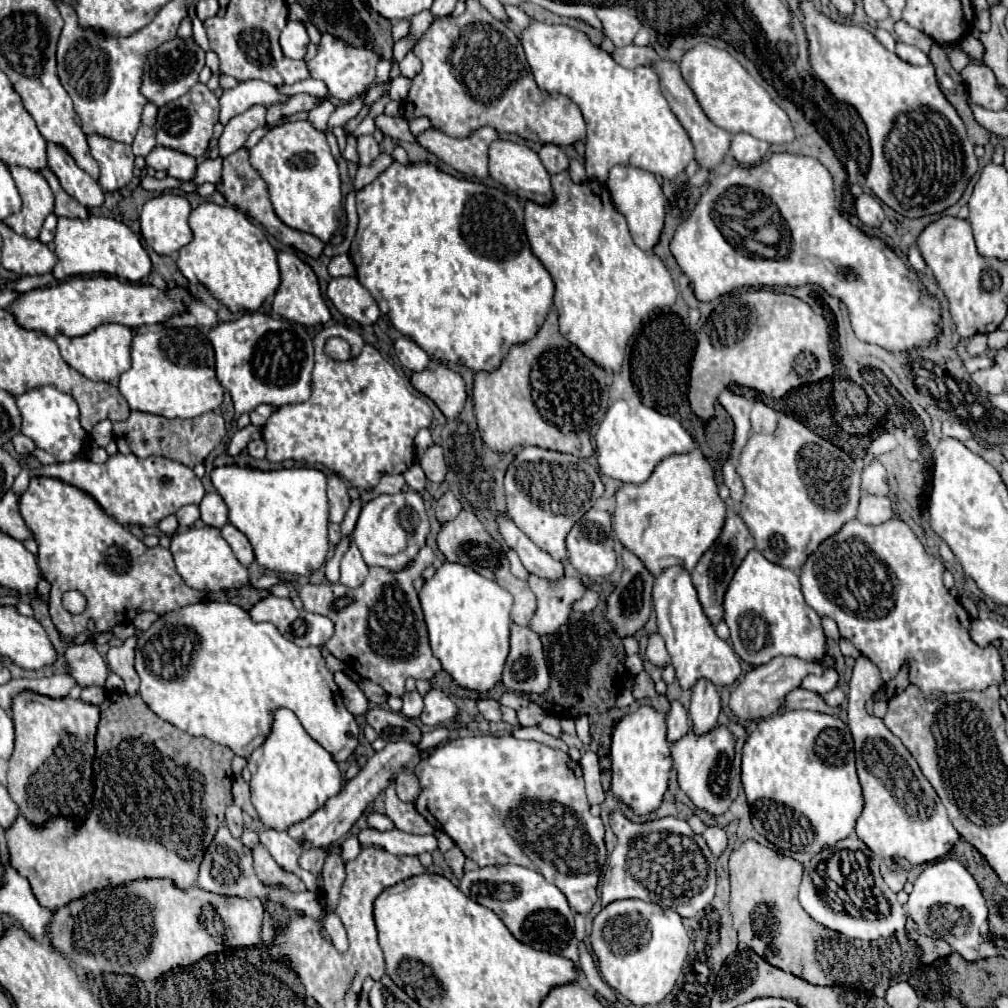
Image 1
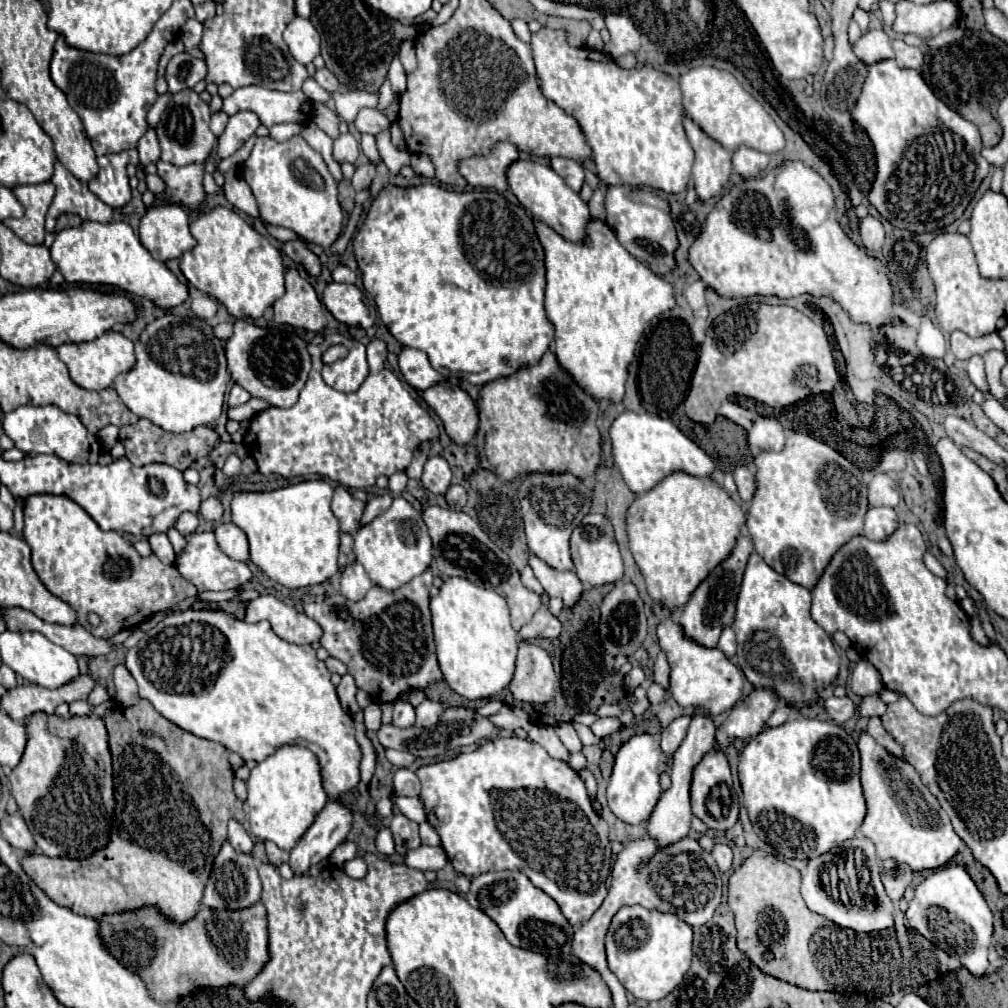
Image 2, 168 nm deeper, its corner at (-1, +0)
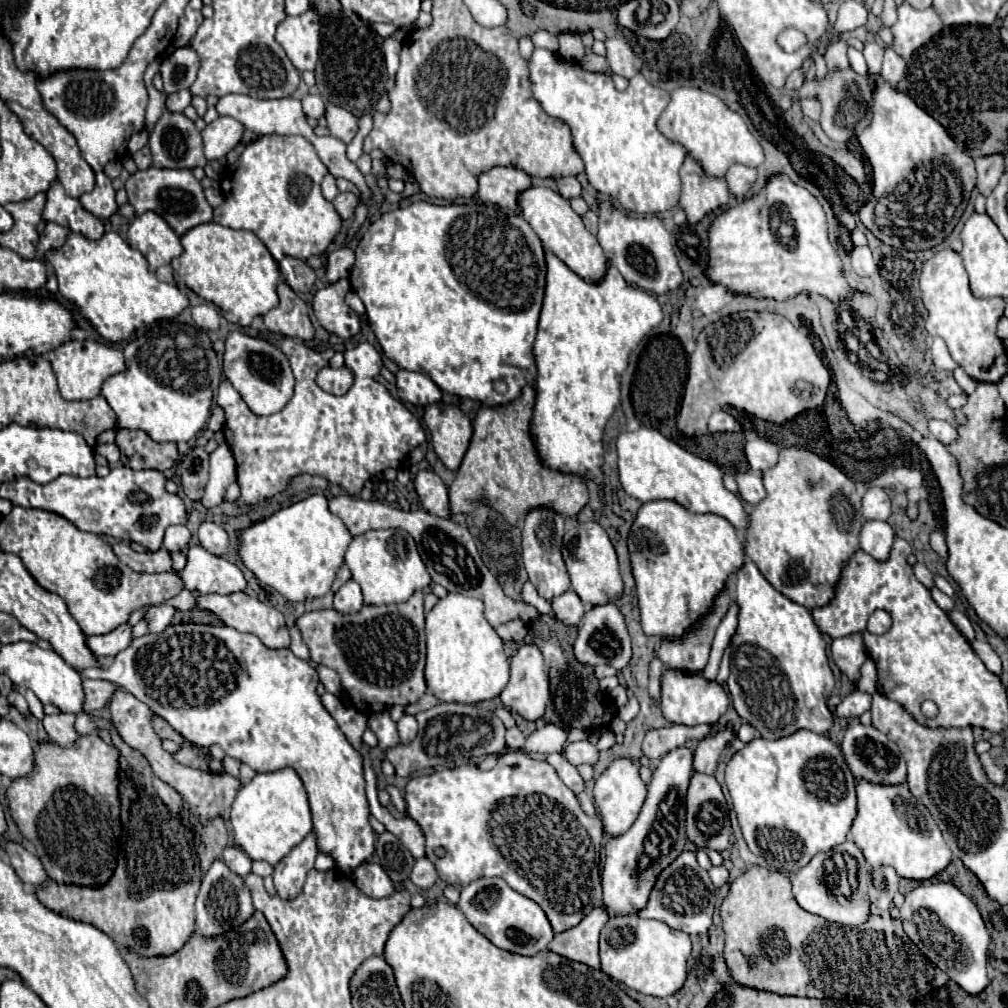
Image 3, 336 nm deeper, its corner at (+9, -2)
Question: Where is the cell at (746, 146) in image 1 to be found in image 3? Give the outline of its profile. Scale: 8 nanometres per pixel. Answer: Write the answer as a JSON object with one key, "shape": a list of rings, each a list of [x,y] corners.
{"shape":[[[732,165],[726,173],[726,183],[732,195],[736,195],[738,199],[744,199],[750,191],[750,187],[756,181],[756,169],[752,167],[744,167],[744,165]]]}

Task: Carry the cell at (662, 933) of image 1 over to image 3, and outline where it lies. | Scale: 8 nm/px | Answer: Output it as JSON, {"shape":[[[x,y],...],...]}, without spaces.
{"shape":[[[638,915],[612,917],[600,933],[602,971],[644,995],[670,997],[684,987],[688,971],[688,955],[692,941],[684,931],[670,929],[662,921],[642,919]]]}

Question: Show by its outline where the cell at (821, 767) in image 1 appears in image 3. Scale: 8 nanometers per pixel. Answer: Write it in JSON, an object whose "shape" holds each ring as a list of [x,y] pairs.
{"shape":[[[800,729],[782,739],[754,739],[740,749],[726,765],[726,787],[732,797],[732,807],[748,843],[748,849],[764,857],[776,871],[792,873],[804,867],[816,853],[830,851],[846,841],[850,825],[856,817],[854,777],[846,767],[842,751],[828,737],[808,729]]]}

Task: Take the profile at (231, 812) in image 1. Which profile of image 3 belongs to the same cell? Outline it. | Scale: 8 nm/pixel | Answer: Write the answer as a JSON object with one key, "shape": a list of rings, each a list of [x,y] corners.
{"shape":[[[226,847],[222,859],[224,859],[224,863],[228,865],[228,869],[230,869],[232,873],[238,873],[242,879],[244,879],[246,875],[250,875],[252,861],[250,861],[250,857],[246,857],[246,853],[244,853],[242,849],[238,849],[238,847]]]}

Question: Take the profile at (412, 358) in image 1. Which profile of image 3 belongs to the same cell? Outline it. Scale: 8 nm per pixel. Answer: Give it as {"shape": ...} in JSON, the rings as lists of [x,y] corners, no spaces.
{"shape":[[[400,369],[396,373],[396,385],[398,385],[398,397],[416,407],[434,405],[442,399],[442,391],[436,387],[436,383],[422,373]]]}

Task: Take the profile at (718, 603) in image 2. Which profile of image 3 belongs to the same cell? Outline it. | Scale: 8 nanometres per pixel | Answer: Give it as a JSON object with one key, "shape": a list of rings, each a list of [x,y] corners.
{"shape":[[[724,589],[716,597],[714,609],[704,619],[694,623],[694,629],[686,637],[682,637],[678,641],[662,641],[658,659],[662,661],[664,669],[682,669],[684,673],[702,673],[704,671],[704,667],[708,663],[714,631],[722,621],[724,613],[728,609],[728,603],[730,603],[728,589]]]}

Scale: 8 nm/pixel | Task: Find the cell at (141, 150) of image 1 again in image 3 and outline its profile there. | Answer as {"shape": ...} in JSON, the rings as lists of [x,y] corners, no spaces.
{"shape":[[[142,147],[142,149],[136,151],[132,157],[134,157],[134,163],[136,163],[136,167],[138,167],[140,171],[152,167],[152,155],[150,155],[150,149],[148,149],[148,147]]]}

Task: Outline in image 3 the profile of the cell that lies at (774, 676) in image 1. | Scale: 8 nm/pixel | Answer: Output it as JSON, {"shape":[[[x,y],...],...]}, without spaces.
{"shape":[[[724,727],[714,735],[702,739],[694,751],[694,773],[714,775],[718,765],[718,755],[722,753],[722,749],[730,739],[732,739],[732,727]]]}

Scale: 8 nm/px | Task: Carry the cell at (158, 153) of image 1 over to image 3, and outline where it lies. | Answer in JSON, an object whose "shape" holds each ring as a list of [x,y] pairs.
{"shape":[[[150,167],[146,171],[136,171],[126,179],[124,189],[128,193],[128,203],[134,207],[136,215],[142,215],[146,211],[158,213],[176,231],[176,235],[182,235],[188,229],[208,223],[212,219],[212,207],[204,197],[202,185],[188,169]]]}

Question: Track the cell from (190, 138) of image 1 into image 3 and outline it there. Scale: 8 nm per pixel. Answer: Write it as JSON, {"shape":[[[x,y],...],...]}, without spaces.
{"shape":[[[164,111],[150,135],[148,147],[158,169],[194,169],[208,163],[202,153],[200,131],[182,113]]]}

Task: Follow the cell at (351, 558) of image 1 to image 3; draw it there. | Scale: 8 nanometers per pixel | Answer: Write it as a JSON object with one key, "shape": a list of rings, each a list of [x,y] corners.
{"shape":[[[354,579],[344,583],[340,591],[334,593],[334,609],[338,613],[358,613],[358,609],[362,609],[362,591]]]}

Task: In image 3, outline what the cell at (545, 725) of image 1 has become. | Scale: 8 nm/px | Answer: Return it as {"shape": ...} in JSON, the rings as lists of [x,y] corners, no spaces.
{"shape":[[[576,741],[576,743],[568,745],[566,759],[572,765],[582,765],[582,763],[594,765],[598,761],[598,749],[592,743],[588,743],[588,741]]]}

